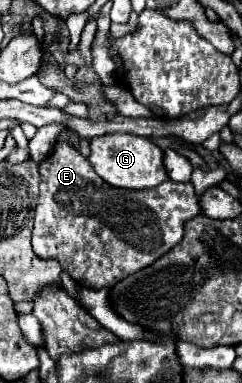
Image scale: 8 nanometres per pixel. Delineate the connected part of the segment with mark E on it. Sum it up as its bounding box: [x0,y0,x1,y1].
[32,143,200,289]

